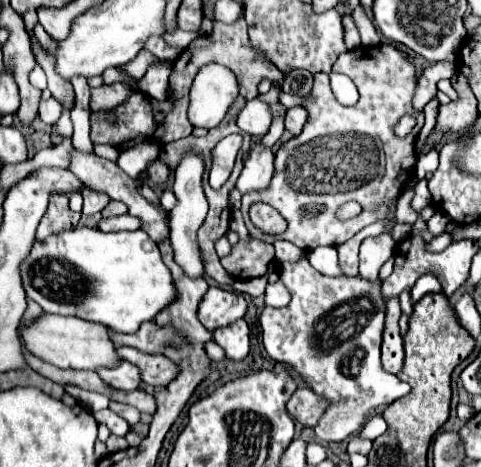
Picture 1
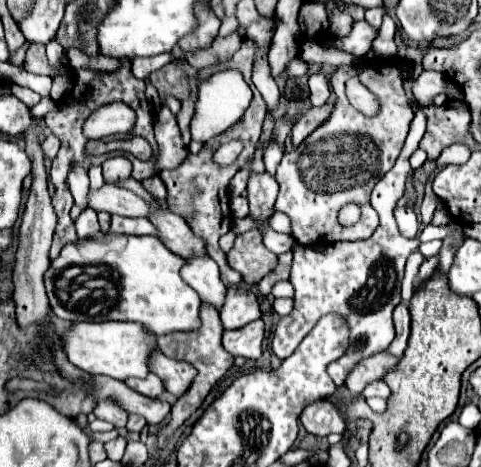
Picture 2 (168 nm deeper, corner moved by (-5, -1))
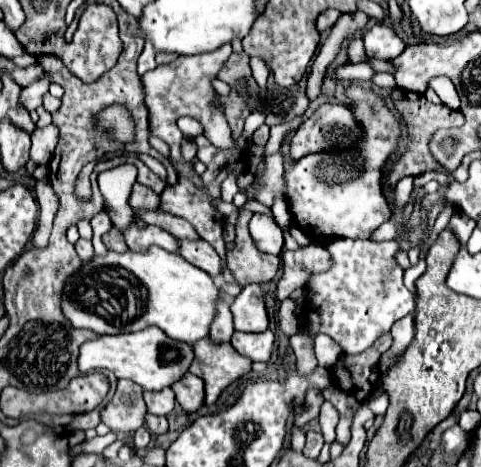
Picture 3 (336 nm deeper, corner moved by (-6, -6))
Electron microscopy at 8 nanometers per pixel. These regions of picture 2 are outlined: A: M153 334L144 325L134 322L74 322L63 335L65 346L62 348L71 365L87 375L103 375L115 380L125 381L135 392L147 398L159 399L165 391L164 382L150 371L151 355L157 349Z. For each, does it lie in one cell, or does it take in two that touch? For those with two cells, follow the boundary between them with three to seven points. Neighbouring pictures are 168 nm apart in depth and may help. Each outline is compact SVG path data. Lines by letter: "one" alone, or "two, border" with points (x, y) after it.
A: two, border (151, 373), (144, 377), (132, 376), (124, 380)

